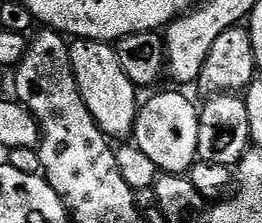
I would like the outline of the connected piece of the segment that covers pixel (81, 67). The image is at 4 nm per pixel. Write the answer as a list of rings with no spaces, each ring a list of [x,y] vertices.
[[[76,38],[71,41],[68,53],[72,59],[74,78],[78,82],[82,102],[86,102],[86,110],[90,110],[94,122],[109,138],[131,137],[136,131],[136,114],[140,110],[141,101],[136,100],[138,85],[128,77],[126,70],[122,70],[122,62],[115,47],[103,40]]]

